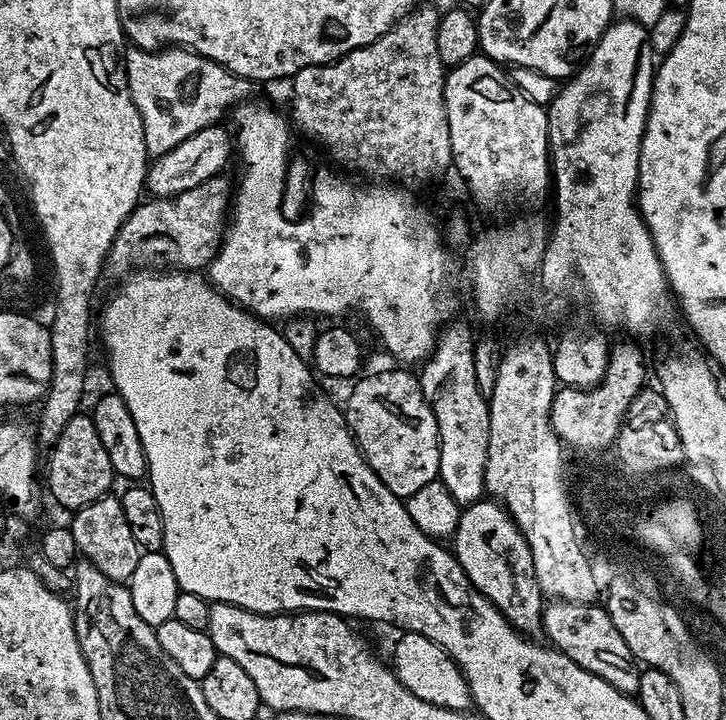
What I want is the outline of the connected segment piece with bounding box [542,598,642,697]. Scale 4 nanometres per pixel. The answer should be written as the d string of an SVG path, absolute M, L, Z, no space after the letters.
M553 599L544 605L543 635L548 635L551 647L556 648L566 658L570 658L582 670L610 682L619 692L635 697L640 681L641 665L635 656L630 654L630 646L622 642L607 607L599 603L579 604L573 600Z

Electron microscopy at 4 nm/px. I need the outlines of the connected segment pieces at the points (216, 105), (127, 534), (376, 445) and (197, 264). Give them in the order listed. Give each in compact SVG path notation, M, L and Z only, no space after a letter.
M165 46L155 52L129 47L124 54L124 69L134 106L138 106L138 114L142 114L146 150L152 158L174 150L174 146L186 142L190 134L198 134L198 130L223 121L227 108L228 111L235 109L253 95L253 81L179 46Z
M109 494L90 502L90 506L75 509L76 516L70 521L70 527L74 534L76 551L83 559L88 560L106 578L126 582L134 574L138 567L138 558L141 549L138 542L134 542L134 533L126 522L126 514L122 514L122 506L115 495Z
M400 366L392 367L396 368L389 372L376 372L373 376L361 375L351 385L348 405L345 403L342 411L360 453L374 474L382 478L393 494L406 498L439 477L440 439L438 422L424 396L419 375Z
M221 174L202 182L202 186L194 186L192 190L182 190L177 196L157 196L145 199L126 218L126 222L118 230L106 261L107 275L124 278L133 270L179 270L195 272L207 269L216 257L216 249L224 239L226 225L230 219L230 205L234 200L233 181Z

